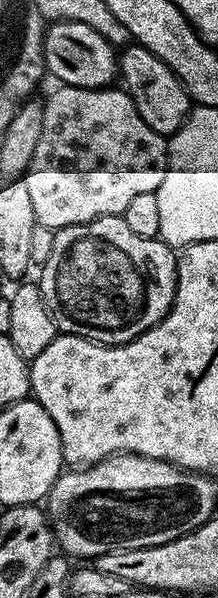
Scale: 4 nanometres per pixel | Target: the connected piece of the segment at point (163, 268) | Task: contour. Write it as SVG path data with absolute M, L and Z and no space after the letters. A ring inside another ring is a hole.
M103 215L89 223L75 223L69 227L61 227L56 231L54 237L54 249L50 249L50 257L42 264L44 271L38 278L38 286L46 309L50 317L56 323L57 332L66 335L77 335L83 339L93 339L95 343L129 343L131 339L136 339L142 333L146 333L154 325L158 325L170 314L174 293L176 292L176 260L177 252L169 247L163 239L157 237L138 237L138 233L132 232L126 225L123 215Z

